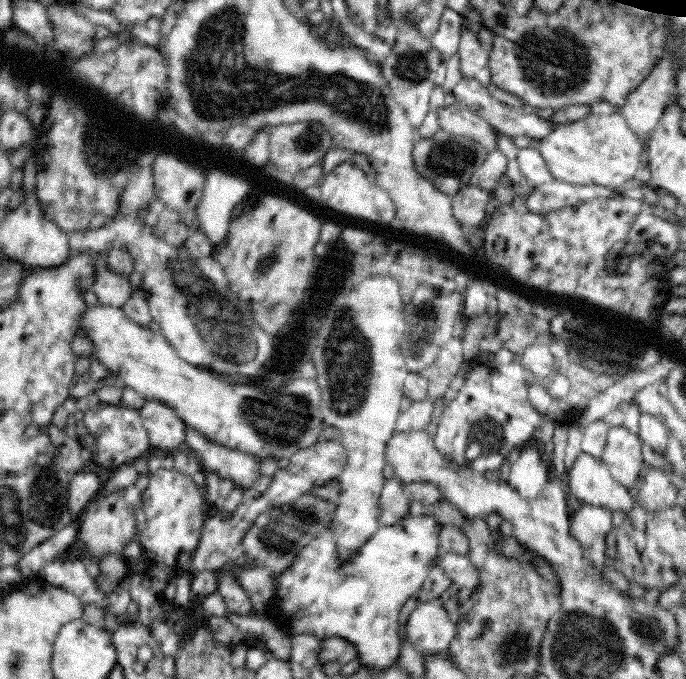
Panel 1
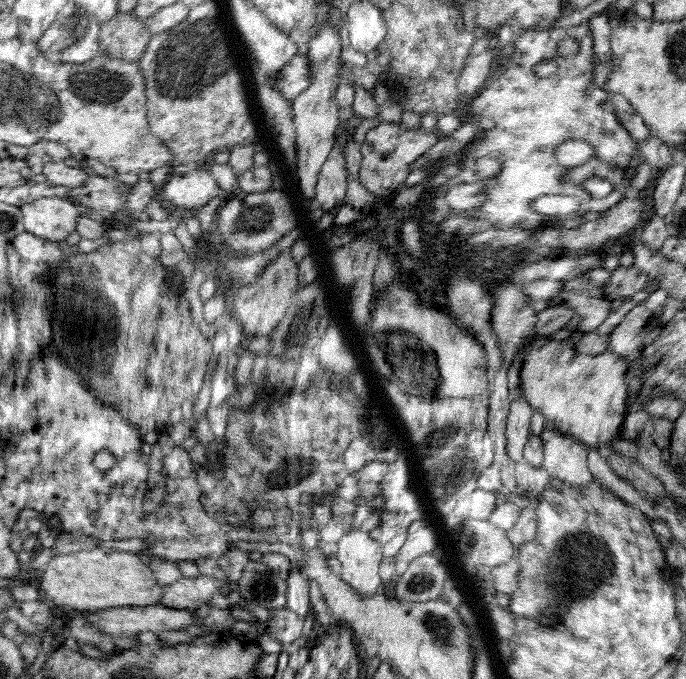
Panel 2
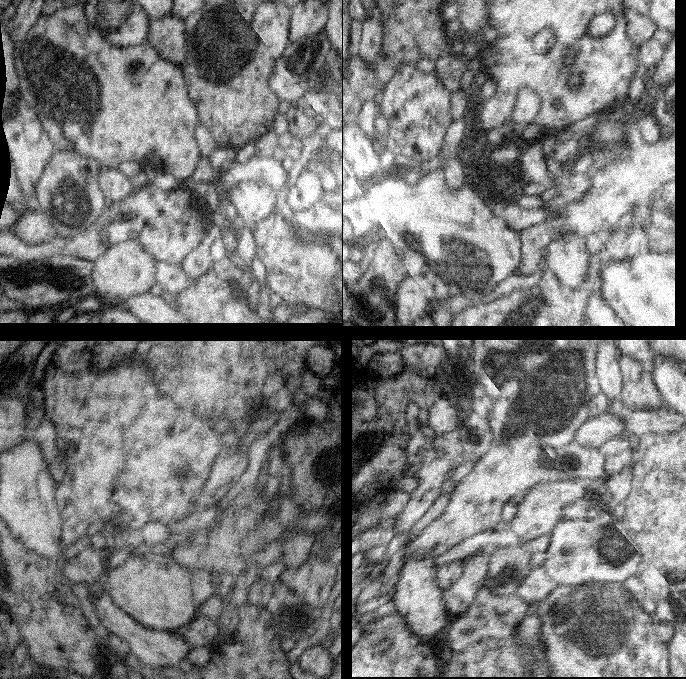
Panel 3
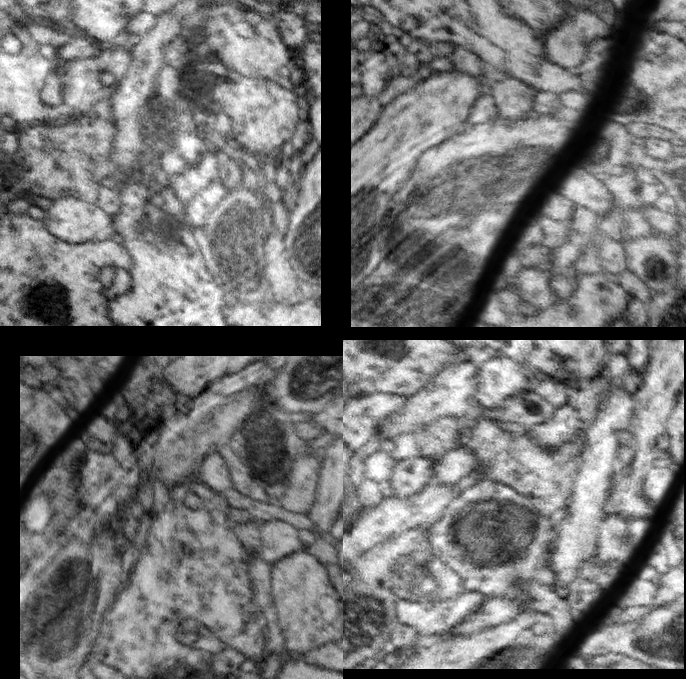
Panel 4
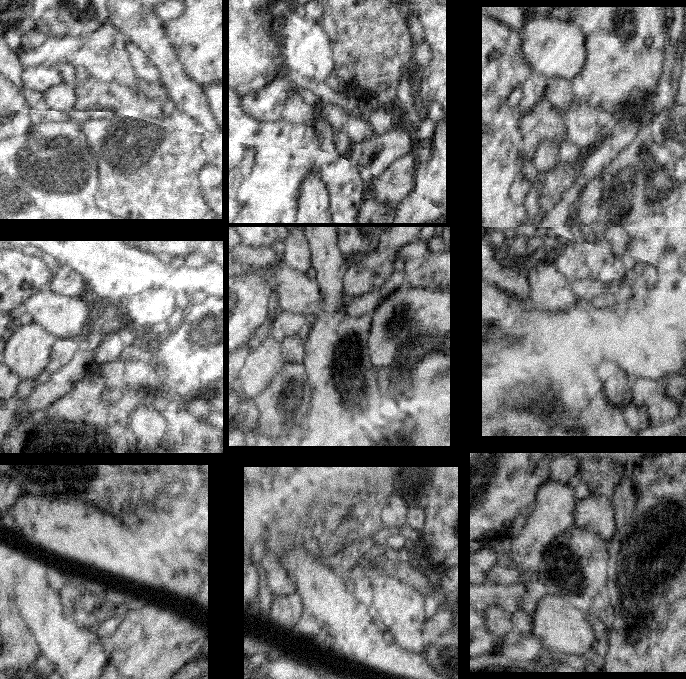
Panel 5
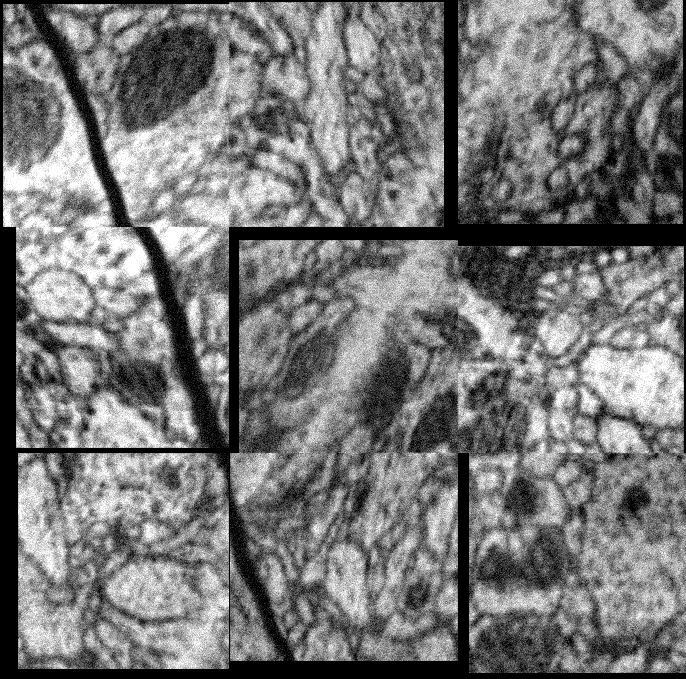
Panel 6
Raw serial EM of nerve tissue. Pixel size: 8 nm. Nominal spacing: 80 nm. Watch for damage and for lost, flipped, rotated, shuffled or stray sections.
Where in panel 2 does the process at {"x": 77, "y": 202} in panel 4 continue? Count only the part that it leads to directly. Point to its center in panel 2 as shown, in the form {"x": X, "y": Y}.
{"x": 366, "y": 26}

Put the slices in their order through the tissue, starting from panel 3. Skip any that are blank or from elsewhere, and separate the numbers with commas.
3, 6, 2, 5, 1, 4

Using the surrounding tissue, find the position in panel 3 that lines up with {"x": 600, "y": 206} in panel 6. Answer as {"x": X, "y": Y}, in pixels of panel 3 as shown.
{"x": 600, "y": 136}

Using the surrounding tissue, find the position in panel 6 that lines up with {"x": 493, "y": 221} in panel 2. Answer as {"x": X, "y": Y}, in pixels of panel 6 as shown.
{"x": 527, "y": 210}

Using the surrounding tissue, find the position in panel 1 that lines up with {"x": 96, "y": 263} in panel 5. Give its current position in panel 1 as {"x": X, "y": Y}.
{"x": 567, "y": 544}

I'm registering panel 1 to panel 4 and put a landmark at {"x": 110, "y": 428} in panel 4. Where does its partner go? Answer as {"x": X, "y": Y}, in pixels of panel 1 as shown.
{"x": 474, "y": 287}

